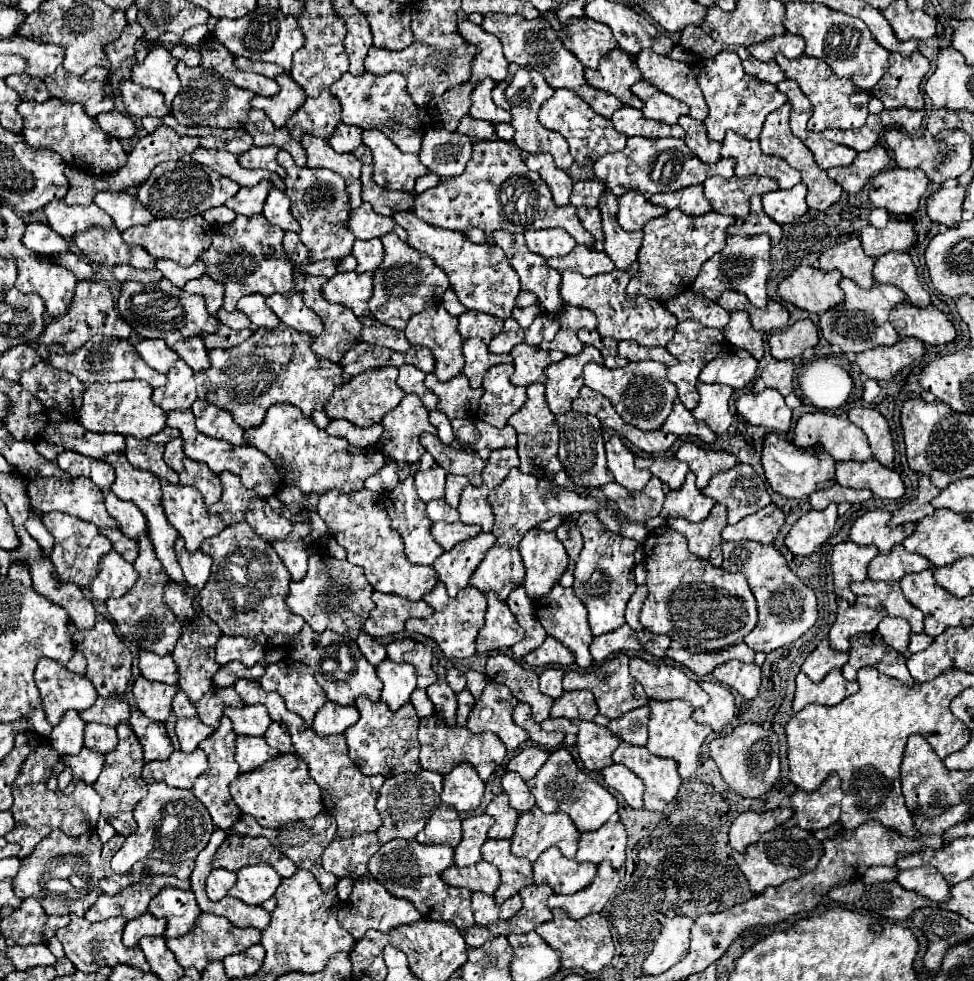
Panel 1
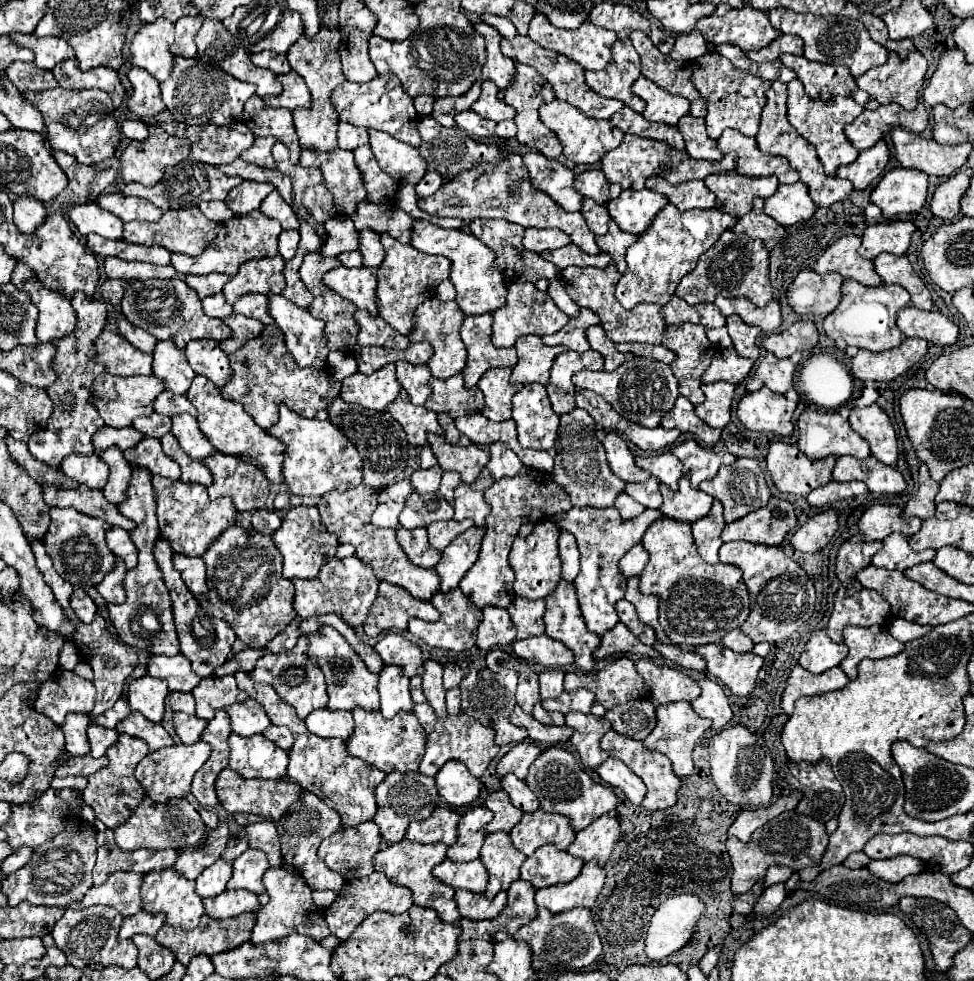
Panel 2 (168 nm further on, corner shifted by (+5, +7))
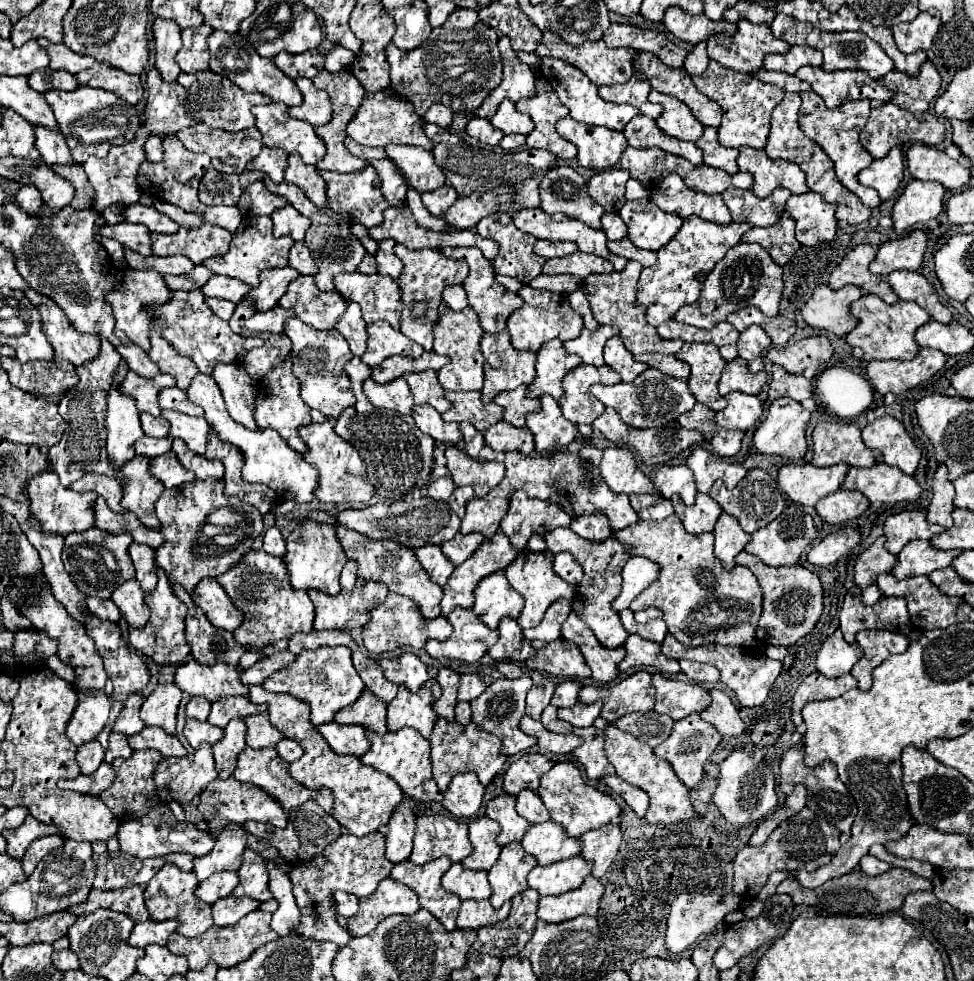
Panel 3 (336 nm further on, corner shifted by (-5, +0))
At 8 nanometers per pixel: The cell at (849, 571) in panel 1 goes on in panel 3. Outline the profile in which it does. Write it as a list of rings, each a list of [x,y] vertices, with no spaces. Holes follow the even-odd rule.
[[[880,536],[868,550],[864,550],[856,560],[856,584],[864,590],[876,584],[878,574],[890,572],[896,566],[896,556],[884,548],[884,536]]]

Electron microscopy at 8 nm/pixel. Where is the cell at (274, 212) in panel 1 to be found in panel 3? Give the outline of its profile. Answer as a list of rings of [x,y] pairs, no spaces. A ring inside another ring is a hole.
[[[284,206],[276,210],[272,216],[274,222],[274,234],[276,236],[292,236],[294,240],[304,240],[304,234],[310,226],[308,218],[302,216],[294,206]]]

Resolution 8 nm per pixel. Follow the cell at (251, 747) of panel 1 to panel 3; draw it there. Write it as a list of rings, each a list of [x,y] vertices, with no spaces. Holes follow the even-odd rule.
[[[246,748],[238,756],[238,764],[236,764],[236,770],[234,770],[232,776],[240,782],[250,782],[250,784],[256,784],[258,788],[262,788],[266,794],[276,798],[276,802],[284,808],[284,812],[290,812],[292,808],[312,800],[312,802],[318,802],[328,814],[332,814],[332,794],[328,794],[328,790],[308,790],[308,788],[300,786],[300,782],[296,782],[288,774],[288,766],[290,764],[286,760],[282,760],[274,748],[264,748],[264,750]]]

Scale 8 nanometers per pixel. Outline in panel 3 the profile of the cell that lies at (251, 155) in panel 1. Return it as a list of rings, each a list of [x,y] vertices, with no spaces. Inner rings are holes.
[[[262,148],[260,154],[248,164],[248,170],[262,170],[270,176],[272,182],[280,184],[284,180],[284,170],[286,170],[288,154],[284,150],[272,150],[272,148]]]

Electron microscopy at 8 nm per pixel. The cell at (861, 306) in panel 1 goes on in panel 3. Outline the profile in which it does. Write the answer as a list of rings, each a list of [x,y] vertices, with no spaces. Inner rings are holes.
[[[862,296],[852,304],[852,314],[858,318],[858,326],[846,336],[850,346],[862,348],[874,360],[912,360],[916,358],[920,346],[914,342],[916,330],[930,322],[930,314],[914,302],[886,304],[878,296]]]

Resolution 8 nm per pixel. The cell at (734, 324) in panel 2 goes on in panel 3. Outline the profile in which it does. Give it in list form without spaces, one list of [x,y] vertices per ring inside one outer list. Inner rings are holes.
[[[750,326],[748,330],[744,330],[736,346],[738,346],[738,356],[746,360],[750,372],[756,374],[764,370],[762,356],[770,348],[770,338],[766,336],[764,330],[760,330],[760,326]]]

